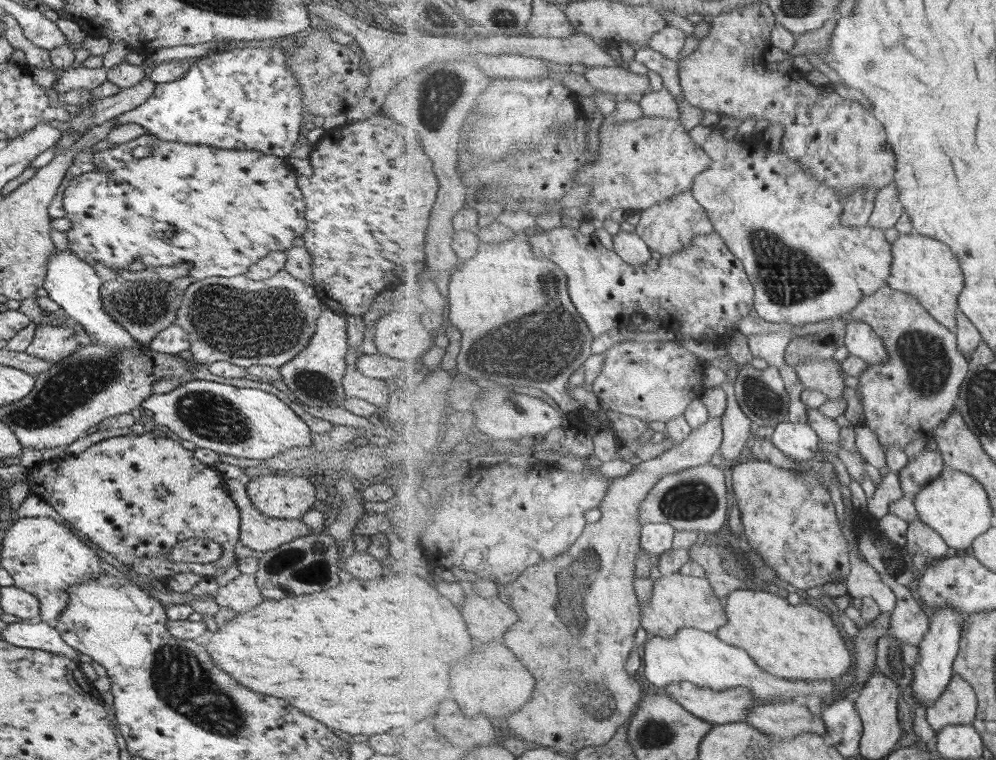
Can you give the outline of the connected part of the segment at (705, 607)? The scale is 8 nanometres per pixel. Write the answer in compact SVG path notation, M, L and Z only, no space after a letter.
M681 572L657 578L651 598L640 604L640 607L642 626L650 636L669 638L675 636L683 628L695 628L715 633L729 622L725 604L721 604L721 600L717 598L711 582L705 577L693 577Z

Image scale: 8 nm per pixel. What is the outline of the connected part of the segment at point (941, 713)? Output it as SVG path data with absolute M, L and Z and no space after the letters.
M954 675L950 686L936 704L927 709L927 720L939 734L940 730L949 725L972 724L980 708L976 690L961 675Z

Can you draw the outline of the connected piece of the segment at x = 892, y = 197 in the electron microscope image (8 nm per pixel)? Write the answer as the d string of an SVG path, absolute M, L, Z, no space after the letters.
M895 180L878 192L874 211L870 216L870 226L881 230L893 228L903 212L907 212L907 210L901 199L901 188Z

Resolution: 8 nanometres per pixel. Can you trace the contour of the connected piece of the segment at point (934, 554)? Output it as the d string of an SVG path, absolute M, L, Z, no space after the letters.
M921 520L909 523L907 540L906 549L911 556L919 553L927 559L938 559L953 553L945 539Z

